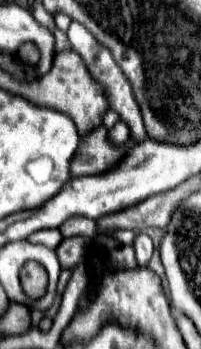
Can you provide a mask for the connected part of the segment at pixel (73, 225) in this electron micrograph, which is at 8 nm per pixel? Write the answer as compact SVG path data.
M68 218L68 222L64 222L64 226L60 226L60 234L64 238L72 238L72 236L94 238L96 236L96 222L90 218Z

